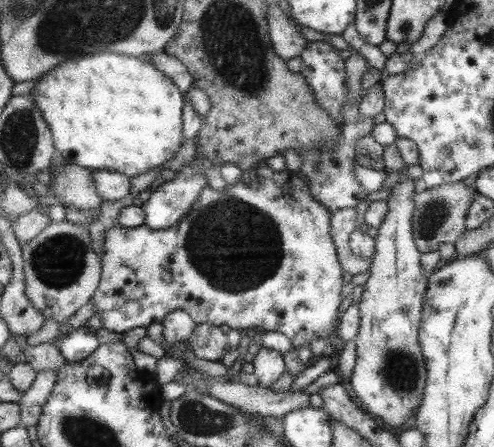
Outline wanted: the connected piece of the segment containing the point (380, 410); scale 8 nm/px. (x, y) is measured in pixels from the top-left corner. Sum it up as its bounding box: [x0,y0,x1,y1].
[349,180,428,428]

